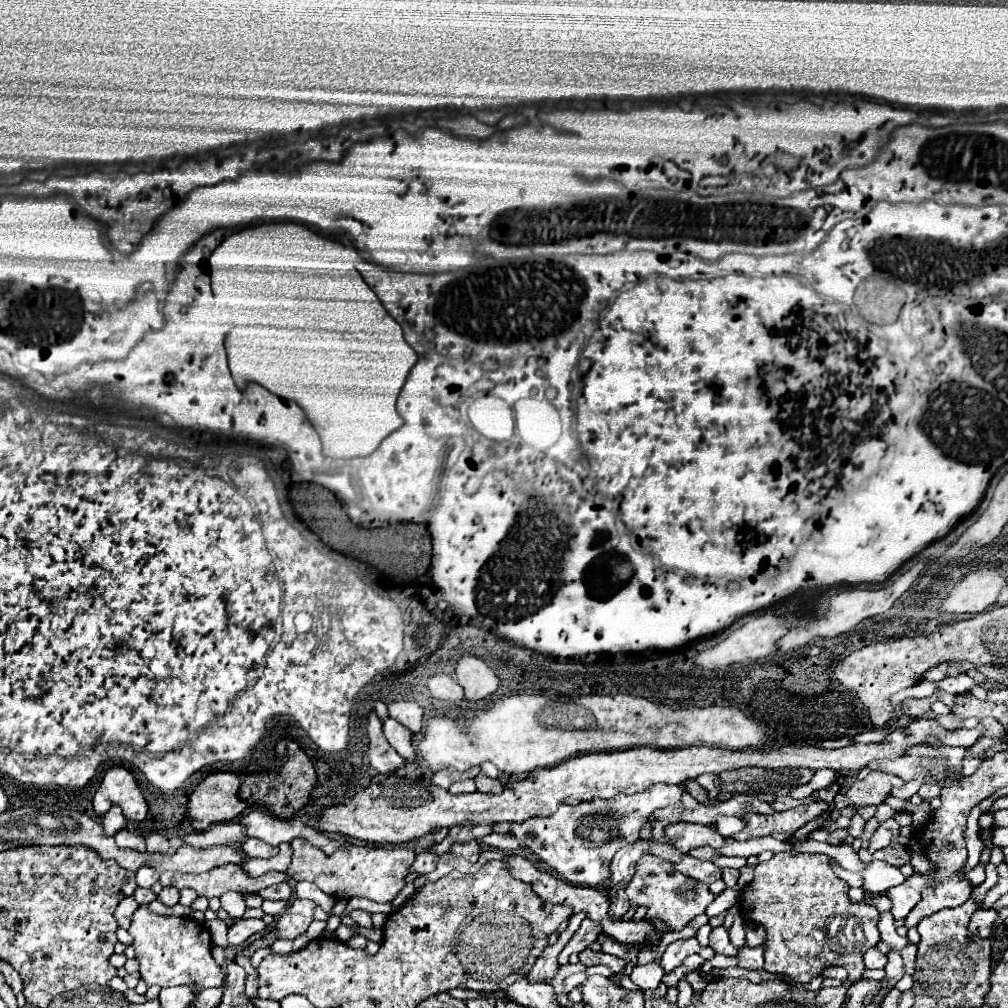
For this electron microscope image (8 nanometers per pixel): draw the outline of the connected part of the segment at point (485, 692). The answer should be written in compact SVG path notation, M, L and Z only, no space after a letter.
M462 657L456 663L456 679L464 689L466 699L480 701L492 695L498 687L496 673L478 657Z

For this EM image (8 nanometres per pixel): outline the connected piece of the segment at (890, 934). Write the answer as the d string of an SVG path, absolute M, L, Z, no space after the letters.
M880 913L880 921L878 921L878 929L882 935L882 941L890 945L890 949L898 949L902 951L908 945L906 937L900 937L896 933L896 925L894 925L894 917L890 913Z

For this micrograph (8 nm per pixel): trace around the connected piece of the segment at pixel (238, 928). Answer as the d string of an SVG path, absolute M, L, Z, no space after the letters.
M244 919L234 923L228 929L228 943L232 947L240 947L244 943L248 943L252 937L260 935L266 929L266 923L262 919Z

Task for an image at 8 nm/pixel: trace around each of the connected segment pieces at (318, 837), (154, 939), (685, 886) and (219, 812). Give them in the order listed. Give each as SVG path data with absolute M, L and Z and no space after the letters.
M252 811L240 819L240 823L246 829L246 837L258 837L270 845L290 843L296 837L306 837L306 839L312 839L314 845L322 847L326 853L336 851L338 841L330 839L326 833L322 833L318 829L308 827L306 821L308 821L306 817L278 819L270 813L264 813L264 811Z
M140 905L132 917L128 933L134 937L134 951L140 963L140 975L146 985L158 987L224 987L226 975L222 967L212 959L212 943L208 929L190 917L162 917Z
M644 853L638 859L636 873L634 873L634 877L630 879L630 883L626 887L626 895L628 895L628 901L632 905L646 905L650 917L662 919L674 931L684 929L696 915L704 913L706 907L714 901L714 895L710 893L708 885L704 885L696 879L684 877L682 873L676 873L668 861L658 859L650 853Z
M210 773L190 795L188 815L192 827L204 831L214 823L236 819L246 809L246 803L238 797L238 787L236 773Z

